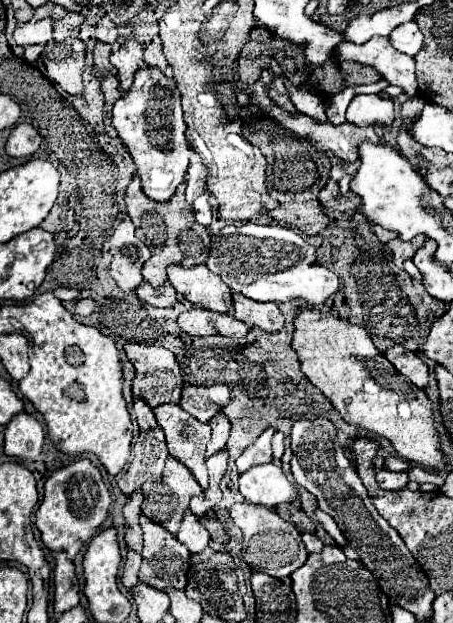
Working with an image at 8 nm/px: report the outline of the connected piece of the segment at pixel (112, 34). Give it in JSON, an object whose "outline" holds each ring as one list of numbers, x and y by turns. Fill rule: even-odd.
{"outline":[[102,17,98,23,96,23,96,33,94,37,102,43,116,43,118,39,118,31,116,31,116,25,108,19,108,17]]}

